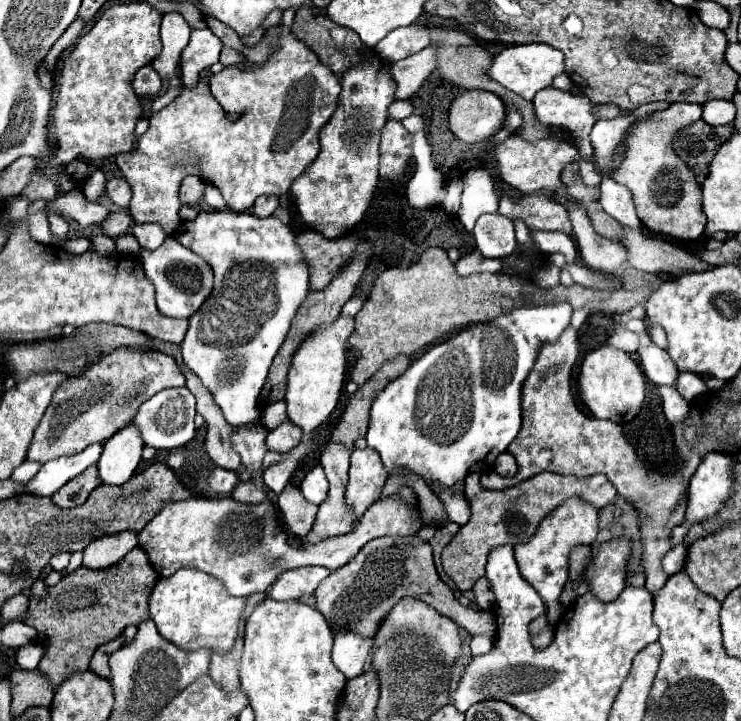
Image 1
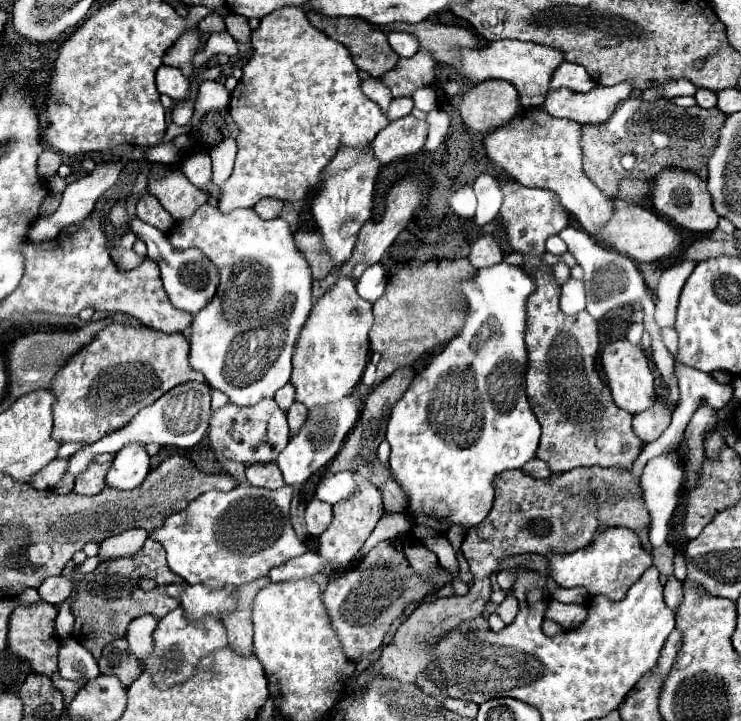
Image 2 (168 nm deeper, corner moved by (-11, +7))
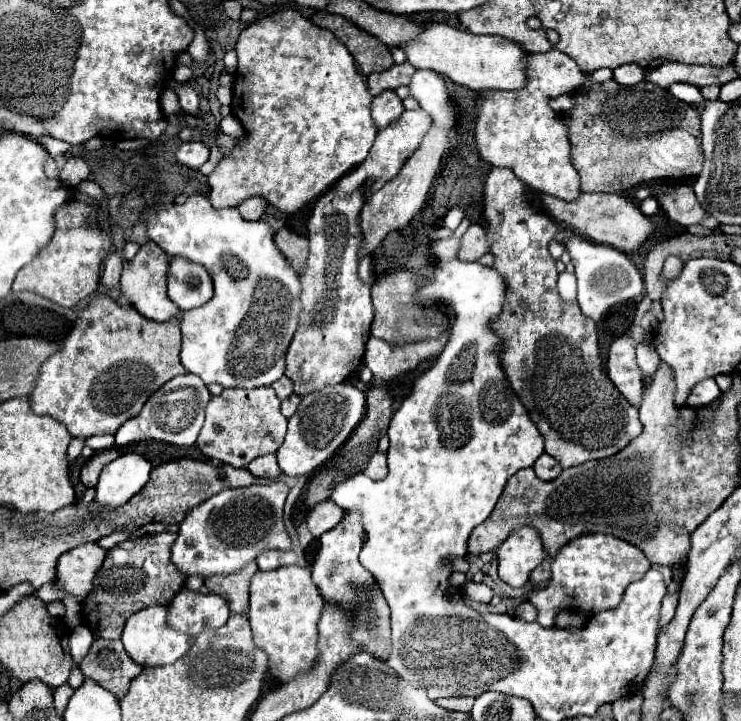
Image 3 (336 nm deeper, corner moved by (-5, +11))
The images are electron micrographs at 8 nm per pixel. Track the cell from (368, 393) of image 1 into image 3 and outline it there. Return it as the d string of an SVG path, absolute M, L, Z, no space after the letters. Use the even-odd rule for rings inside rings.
M382 385L382 387L370 387L368 393L366 393L366 415L362 419L362 423L358 425L358 429L350 435L350 439L344 443L342 449L338 449L338 453L334 455L334 459L326 461L324 467L320 467L314 477L310 479L308 483L308 491L306 491L306 505L308 507L314 507L316 503L320 501L326 501L330 499L330 493L332 489L342 483L344 479L356 475L356 473L362 473L370 461L370 457L378 451L378 439L388 431L388 425L390 425L390 417L392 417L392 399L390 399L390 393L388 389Z

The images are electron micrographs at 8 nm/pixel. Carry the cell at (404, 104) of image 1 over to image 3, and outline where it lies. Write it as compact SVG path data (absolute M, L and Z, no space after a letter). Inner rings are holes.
M384 91L376 95L370 109L372 109L372 119L376 129L388 127L392 121L396 121L404 113L402 99L394 91Z

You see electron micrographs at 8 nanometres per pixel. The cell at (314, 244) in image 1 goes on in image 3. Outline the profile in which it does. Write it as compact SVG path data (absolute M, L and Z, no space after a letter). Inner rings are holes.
M280 229L274 235L274 241L278 245L278 249L284 253L286 259L290 259L290 265L296 273L302 273L304 265L306 265L306 257L308 257L308 239L300 237L288 229Z

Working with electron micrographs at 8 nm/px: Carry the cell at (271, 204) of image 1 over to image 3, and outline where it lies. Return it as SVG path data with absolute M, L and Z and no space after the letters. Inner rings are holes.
M250 197L250 199L242 201L236 209L246 221L258 221L258 219L262 219L262 215L266 211L266 201L262 197Z

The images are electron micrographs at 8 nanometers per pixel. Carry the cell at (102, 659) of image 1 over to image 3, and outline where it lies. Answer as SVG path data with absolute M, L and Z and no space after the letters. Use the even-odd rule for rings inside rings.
M96 639L88 655L82 659L80 671L84 677L94 679L100 687L122 699L130 687L130 681L142 673L142 667L128 657L122 641Z

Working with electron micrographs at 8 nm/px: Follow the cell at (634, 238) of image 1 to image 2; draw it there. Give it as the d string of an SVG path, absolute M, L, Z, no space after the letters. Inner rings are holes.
M614 199L614 205L616 205L614 215L604 229L604 241L614 251L630 257L636 263L654 263L654 261L668 259L674 251L680 249L680 245L682 245L680 235L664 219L660 219L656 213L652 213L652 209L634 207L620 199Z

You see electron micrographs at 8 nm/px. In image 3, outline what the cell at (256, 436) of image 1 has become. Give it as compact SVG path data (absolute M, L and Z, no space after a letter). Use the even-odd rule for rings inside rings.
M272 387L254 389L224 389L206 405L206 421L198 435L200 451L232 467L246 467L252 459L274 453L286 435L288 419L280 413L280 399Z

